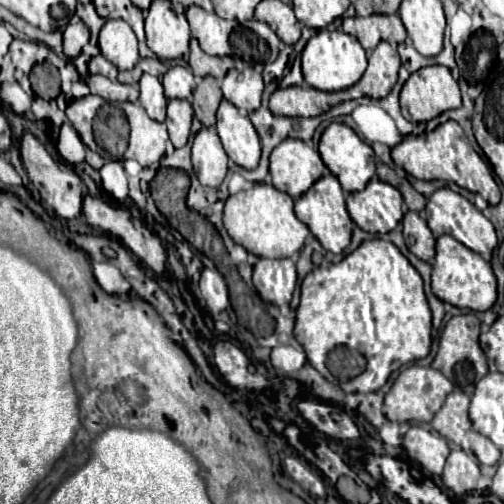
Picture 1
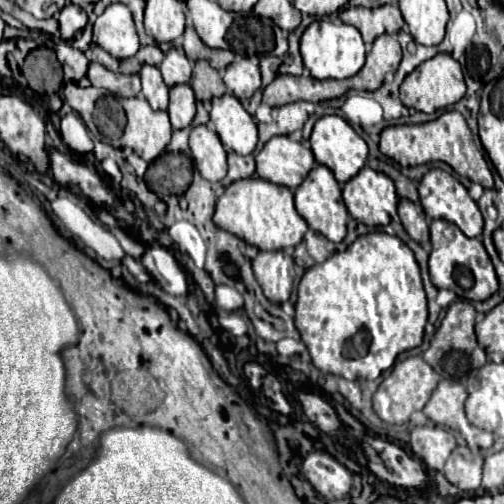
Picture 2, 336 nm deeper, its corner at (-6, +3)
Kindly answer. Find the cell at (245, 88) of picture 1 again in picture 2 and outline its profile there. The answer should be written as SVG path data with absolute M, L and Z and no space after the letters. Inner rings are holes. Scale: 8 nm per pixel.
M235 56L223 74L225 86L241 100L251 98L261 86L261 72L258 56Z

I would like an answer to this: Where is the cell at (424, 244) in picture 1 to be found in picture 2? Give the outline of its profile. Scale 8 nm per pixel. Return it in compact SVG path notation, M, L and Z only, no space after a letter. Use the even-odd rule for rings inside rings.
M401 198L397 210L399 210L399 218L401 218L405 232L421 246L427 246L429 244L429 224L427 224L427 216L421 204Z

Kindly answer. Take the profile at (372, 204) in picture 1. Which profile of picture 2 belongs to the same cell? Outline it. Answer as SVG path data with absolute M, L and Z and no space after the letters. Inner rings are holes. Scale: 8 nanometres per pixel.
M363 166L343 186L349 214L367 226L387 226L397 218L397 192L389 176Z

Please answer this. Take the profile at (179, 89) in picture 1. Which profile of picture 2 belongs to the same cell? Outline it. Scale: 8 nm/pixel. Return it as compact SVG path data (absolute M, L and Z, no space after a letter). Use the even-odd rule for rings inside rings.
M171 48L165 54L159 70L161 70L167 86L187 84L189 78L191 78L191 62L187 60L187 56L179 48Z

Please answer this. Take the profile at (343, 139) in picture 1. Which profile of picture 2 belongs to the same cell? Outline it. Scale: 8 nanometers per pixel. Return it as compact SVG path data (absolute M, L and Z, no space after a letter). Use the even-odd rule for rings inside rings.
M323 116L315 122L313 132L311 132L311 150L315 154L315 162L331 168L335 180L339 180L339 184L345 184L347 180L351 180L365 164L367 160L367 144L365 140L341 118L341 116Z

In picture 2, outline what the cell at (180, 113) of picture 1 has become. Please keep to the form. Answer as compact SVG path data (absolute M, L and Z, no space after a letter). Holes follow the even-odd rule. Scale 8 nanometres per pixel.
M177 84L169 88L169 118L175 130L185 128L195 118L195 96L189 84Z

